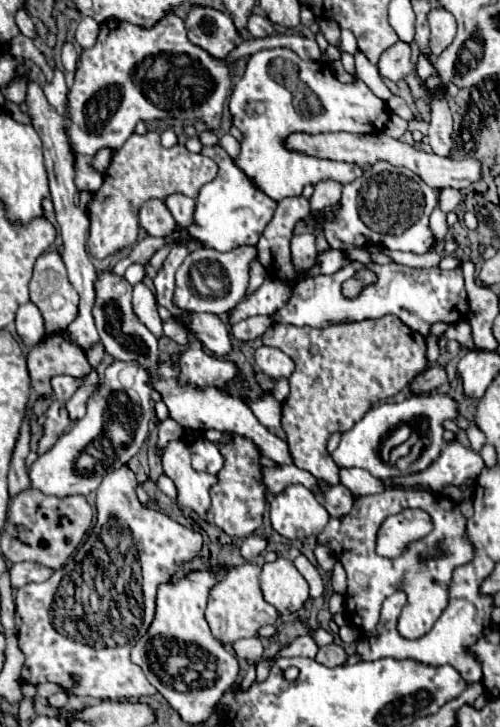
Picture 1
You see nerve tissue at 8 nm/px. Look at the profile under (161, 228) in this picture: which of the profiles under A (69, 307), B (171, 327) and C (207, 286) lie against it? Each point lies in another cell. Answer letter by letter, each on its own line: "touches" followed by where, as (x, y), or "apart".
A: apart
B: apart
C: apart

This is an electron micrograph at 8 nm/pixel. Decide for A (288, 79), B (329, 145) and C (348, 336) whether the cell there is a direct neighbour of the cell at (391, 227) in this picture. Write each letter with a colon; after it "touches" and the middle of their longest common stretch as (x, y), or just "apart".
A: touches (355, 178)
B: touches (406, 168)
C: apart

